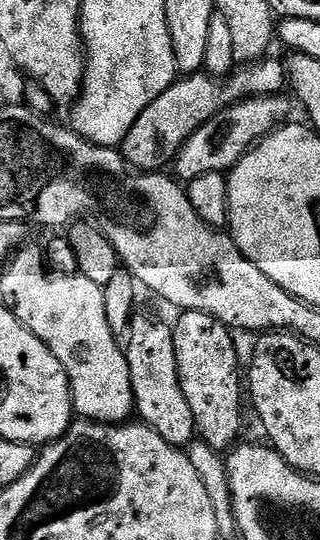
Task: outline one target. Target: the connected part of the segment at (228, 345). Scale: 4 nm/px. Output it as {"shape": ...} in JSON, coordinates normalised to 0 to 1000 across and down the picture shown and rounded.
{"shape":[[[566,576],[553,585],[538,611],[544,648],[569,730],[594,744],[616,809],[663,831],[722,831],[753,813],[750,726],[756,733],[756,667],[750,674],[728,617],[656,581]]]}

